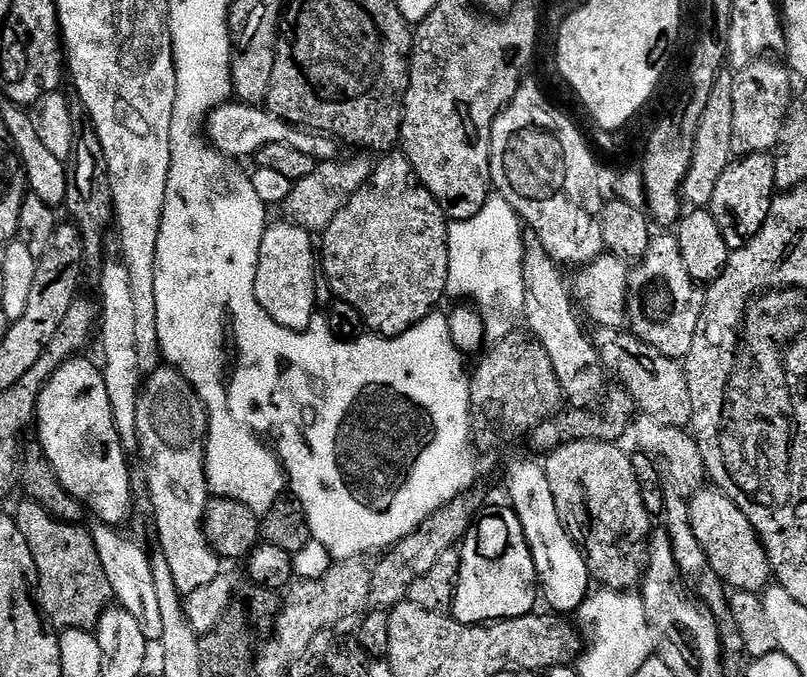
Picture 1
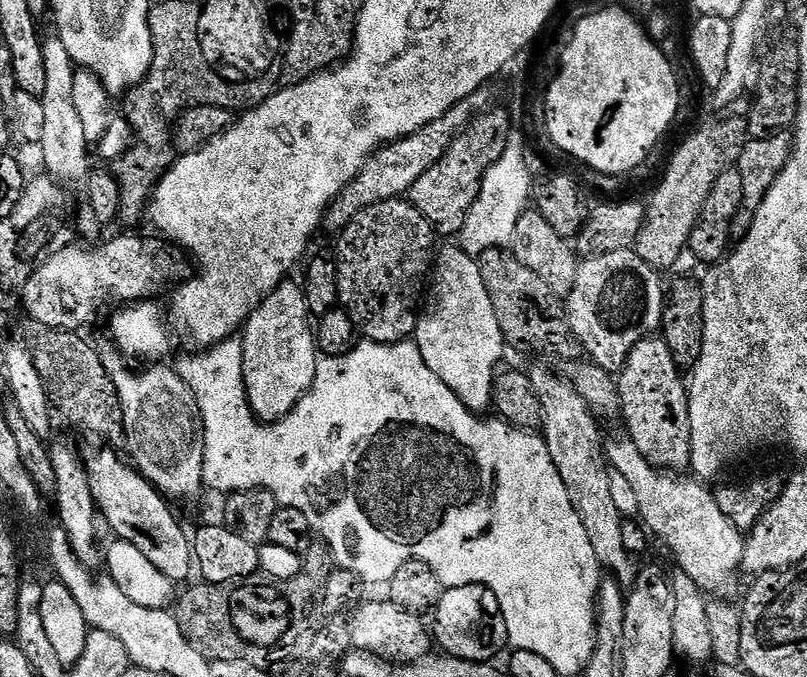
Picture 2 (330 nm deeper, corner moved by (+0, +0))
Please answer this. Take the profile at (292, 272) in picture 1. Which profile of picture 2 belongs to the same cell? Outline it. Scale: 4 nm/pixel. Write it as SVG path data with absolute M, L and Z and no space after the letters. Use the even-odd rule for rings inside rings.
M285 282L253 308L244 323L244 389L248 405L261 422L283 420L298 406L316 377L318 349L314 317L299 283Z

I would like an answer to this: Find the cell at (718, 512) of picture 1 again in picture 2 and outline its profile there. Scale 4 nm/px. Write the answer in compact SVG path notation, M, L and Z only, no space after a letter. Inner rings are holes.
M663 338L638 342L618 373L620 412L628 423L627 435L655 467L684 470L691 465L688 390Z

